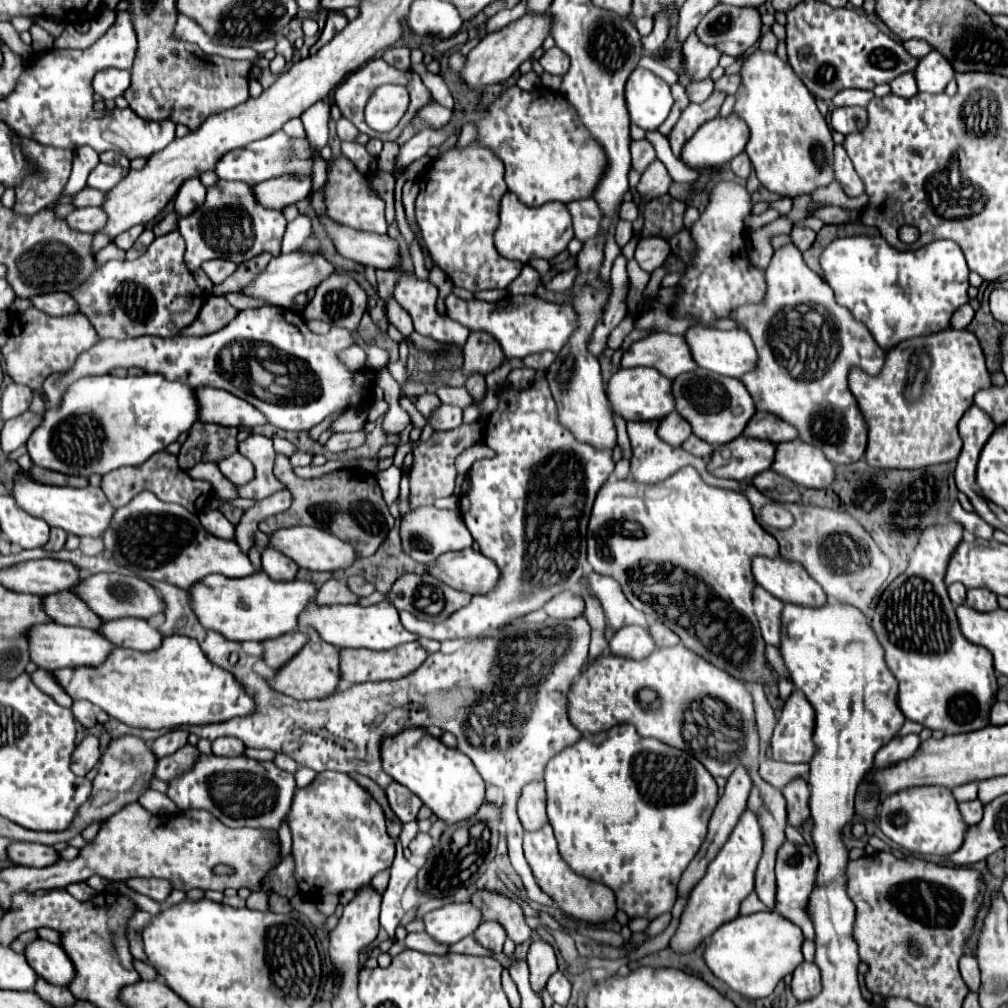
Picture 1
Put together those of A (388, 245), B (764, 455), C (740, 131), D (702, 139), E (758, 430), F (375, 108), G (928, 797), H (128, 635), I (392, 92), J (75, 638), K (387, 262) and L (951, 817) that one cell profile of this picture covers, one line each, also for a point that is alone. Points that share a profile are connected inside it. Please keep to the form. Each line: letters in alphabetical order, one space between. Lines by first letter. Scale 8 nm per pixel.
A K
B
C D
E
F I
G L
H
J

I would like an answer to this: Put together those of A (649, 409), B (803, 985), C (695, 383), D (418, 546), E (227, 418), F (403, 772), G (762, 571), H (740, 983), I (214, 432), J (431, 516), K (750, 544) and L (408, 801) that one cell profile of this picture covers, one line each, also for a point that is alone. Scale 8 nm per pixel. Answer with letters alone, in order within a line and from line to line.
A
B
C
D J
E
F
G
H
I
K
L

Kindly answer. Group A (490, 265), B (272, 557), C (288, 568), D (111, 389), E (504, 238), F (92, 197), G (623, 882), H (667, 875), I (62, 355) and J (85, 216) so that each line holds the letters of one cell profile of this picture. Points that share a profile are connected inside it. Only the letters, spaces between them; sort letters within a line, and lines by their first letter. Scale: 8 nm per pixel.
A
B C
D
E
F
G H
I
J

